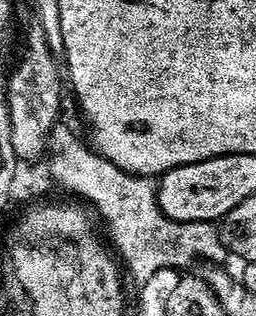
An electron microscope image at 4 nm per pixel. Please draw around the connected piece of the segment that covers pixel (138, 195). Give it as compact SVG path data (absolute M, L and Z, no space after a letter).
M56 123L50 131L48 146L51 157L51 175L54 182L65 190L88 199L103 214L107 227L111 230L114 250L119 250L118 258L127 262L131 275L139 285L149 277L160 274L163 267L183 267L197 259L207 259L208 264L219 265L228 258L229 252L223 241L220 228L214 222L177 222L159 208L157 183L146 175L130 175L101 157L86 142L75 135L65 124Z

